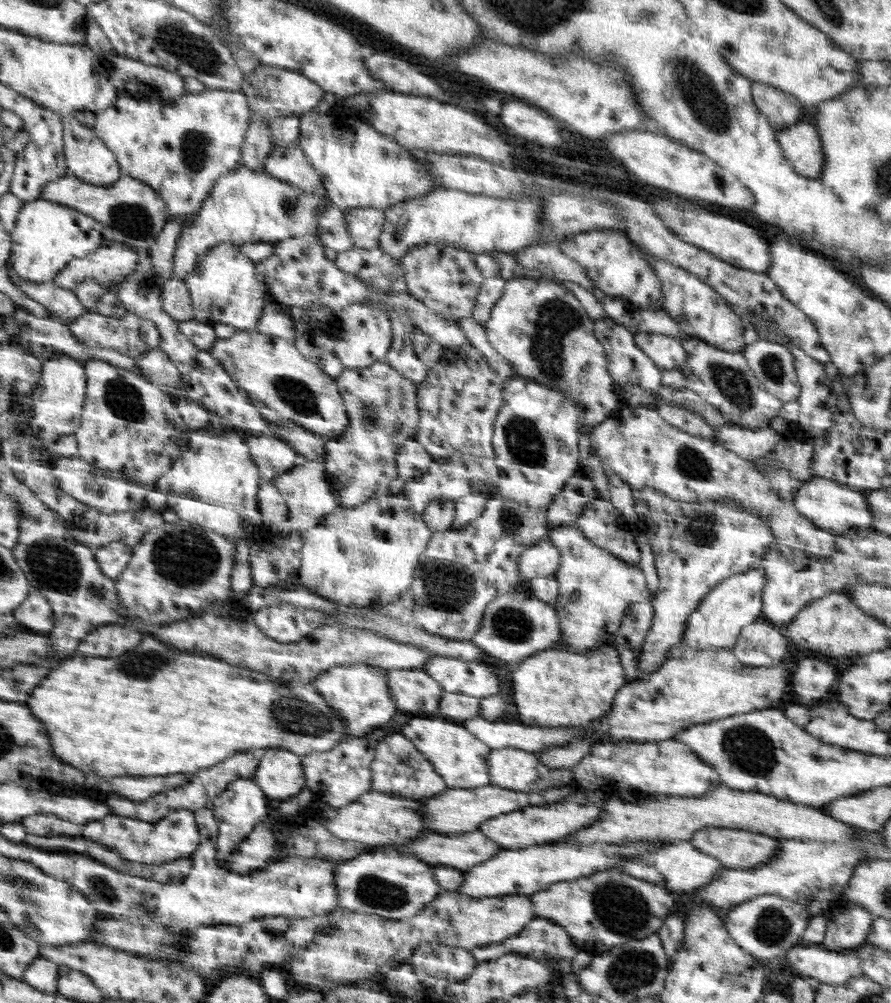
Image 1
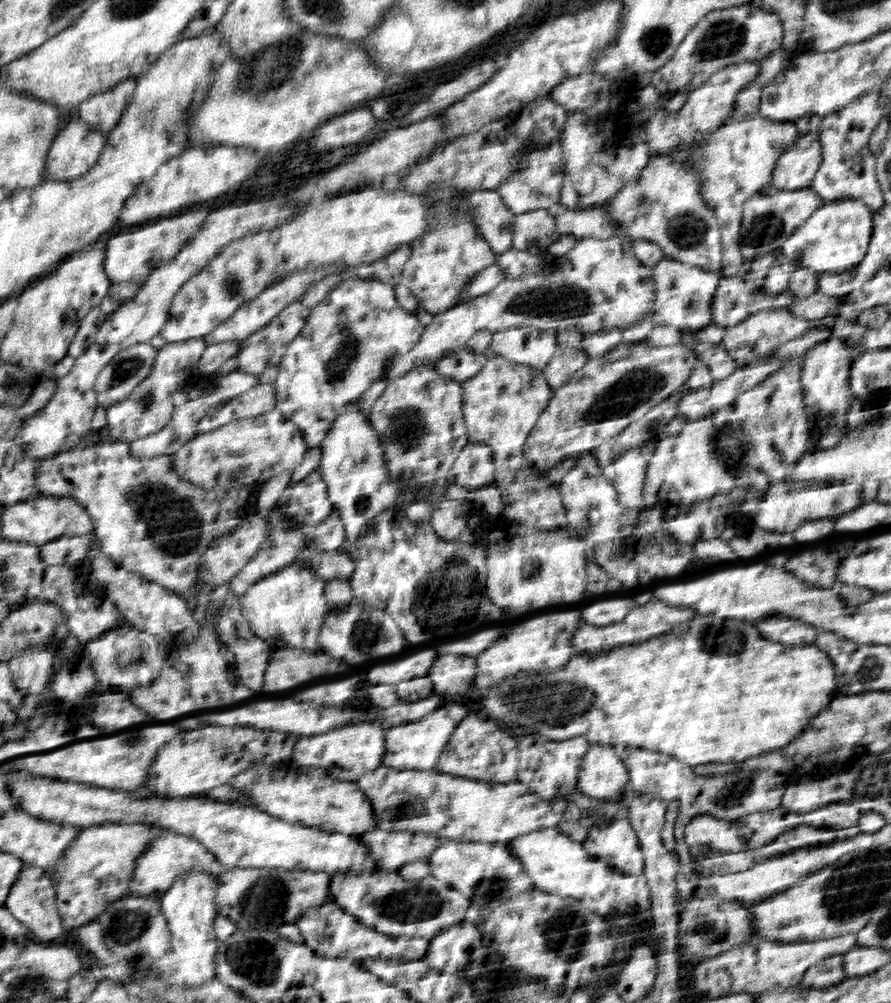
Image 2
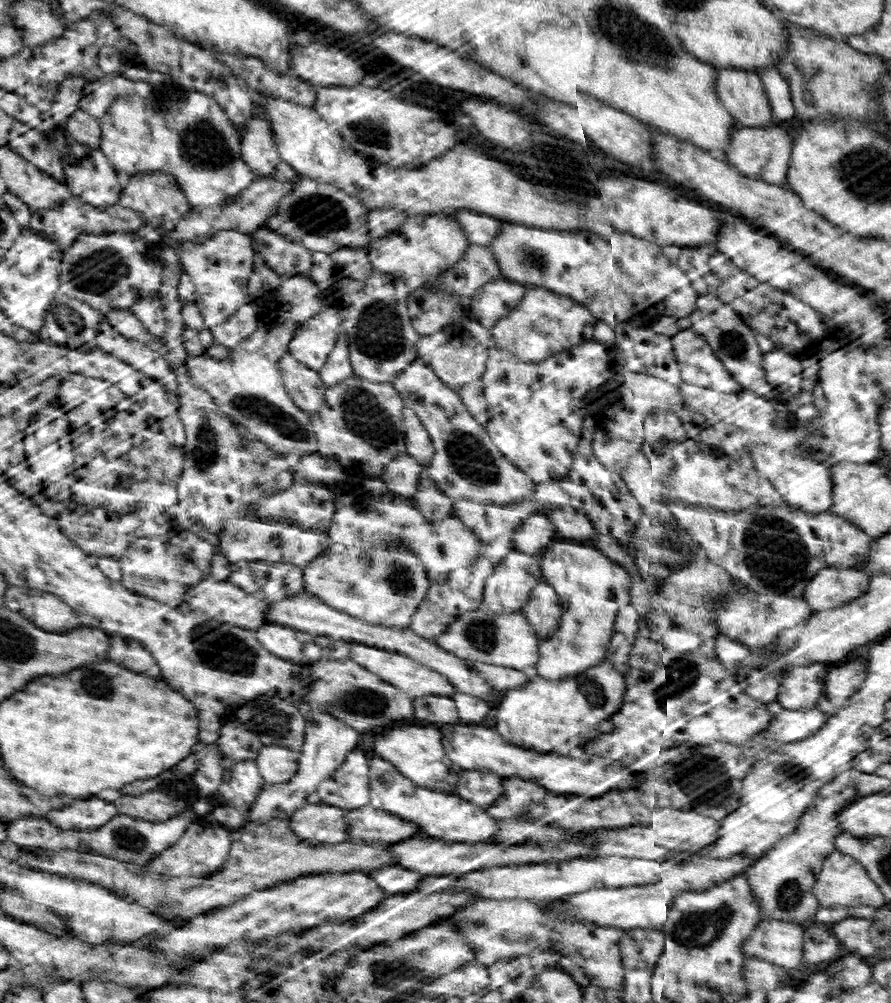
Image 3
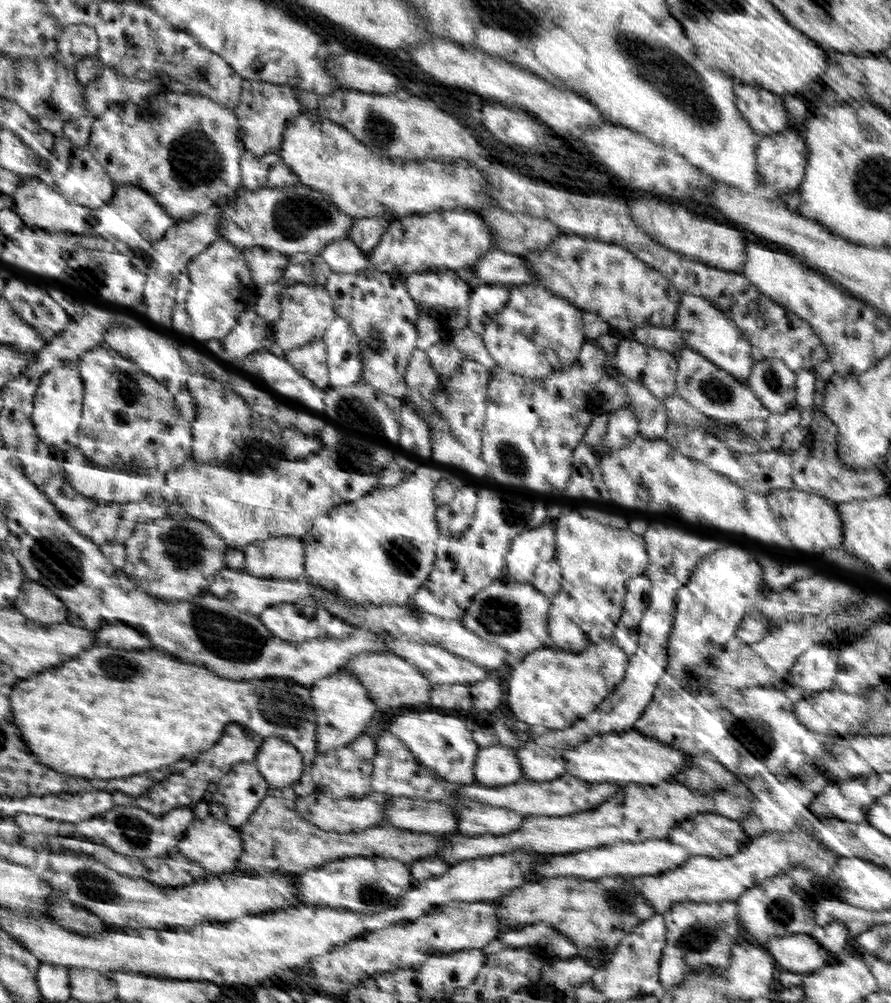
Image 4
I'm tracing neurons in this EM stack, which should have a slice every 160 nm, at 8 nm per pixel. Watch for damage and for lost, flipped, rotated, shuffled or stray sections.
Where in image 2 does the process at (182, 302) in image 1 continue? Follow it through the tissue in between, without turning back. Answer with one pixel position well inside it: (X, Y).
(732, 302)

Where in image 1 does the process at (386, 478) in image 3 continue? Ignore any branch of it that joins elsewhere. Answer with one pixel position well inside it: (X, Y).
(413, 462)

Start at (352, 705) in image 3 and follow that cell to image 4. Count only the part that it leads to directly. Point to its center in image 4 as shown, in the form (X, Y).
(392, 682)

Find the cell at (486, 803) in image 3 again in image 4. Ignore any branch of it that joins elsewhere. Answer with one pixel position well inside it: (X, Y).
(496, 765)

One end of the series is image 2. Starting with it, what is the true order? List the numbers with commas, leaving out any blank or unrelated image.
2, 1, 4, 3

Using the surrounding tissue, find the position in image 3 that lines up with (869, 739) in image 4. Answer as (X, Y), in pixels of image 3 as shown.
(862, 747)

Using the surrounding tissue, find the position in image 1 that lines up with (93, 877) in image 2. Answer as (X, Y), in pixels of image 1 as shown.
(795, 885)

